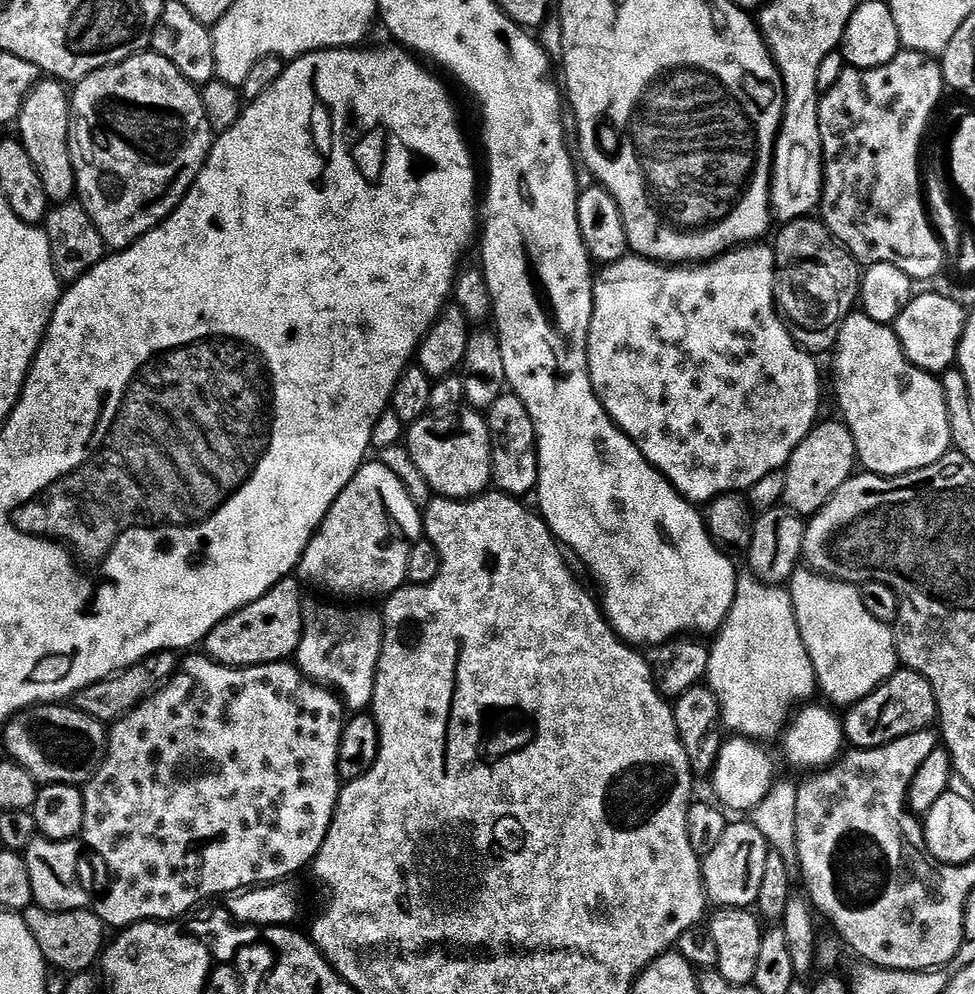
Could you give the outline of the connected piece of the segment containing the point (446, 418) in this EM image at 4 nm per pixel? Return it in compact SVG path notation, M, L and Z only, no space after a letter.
M467 406L449 411L429 411L427 416L407 425L406 447L437 497L473 500L489 491L492 484L492 439L483 411Z

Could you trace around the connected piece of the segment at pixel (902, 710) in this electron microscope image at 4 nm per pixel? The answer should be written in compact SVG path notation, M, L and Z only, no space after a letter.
M901 667L866 698L843 713L844 739L853 749L881 748L898 738L906 738L937 723L936 695L930 682L912 668Z

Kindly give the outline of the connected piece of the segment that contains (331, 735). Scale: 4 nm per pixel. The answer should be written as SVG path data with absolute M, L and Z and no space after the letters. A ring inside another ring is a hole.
M196 654L185 655L188 657L179 661L176 672L168 679L168 683L163 684L152 696L147 696L137 708L127 712L107 729L104 760L82 788L84 809L80 836L87 847L89 844L100 855L101 862L108 867L108 872L112 875L112 889L109 890L108 897L94 904L96 915L109 929L128 929L132 924L144 921L172 922L177 919L175 916L187 917L197 906L216 898L212 896L227 897L229 894L242 893L257 886L287 881L292 878L288 876L302 871L303 868L305 871L316 859L322 842L326 842L336 803L340 801L342 781L338 770L338 748L346 723L346 709L337 693L302 675L292 662L259 664L253 668L227 668L225 664L218 664L210 659L207 654L192 655ZM211 720L212 728L216 732L208 736L208 760L213 770L189 779L181 777L180 767L203 756L204 724L210 723ZM223 784L224 792L212 792Z

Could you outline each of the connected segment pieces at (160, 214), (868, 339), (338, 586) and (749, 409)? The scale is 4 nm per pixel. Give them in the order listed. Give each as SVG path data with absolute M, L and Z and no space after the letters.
M151 50L139 52L137 56L126 58L126 62L118 62L114 66L98 70L86 77L85 80L79 81L73 88L76 89L71 89L70 92L68 141L70 142L70 158L76 175L76 196L86 210L86 214L90 214L98 234L102 234L105 245L112 250L123 250L129 248L136 240L142 239L150 230L157 228L182 202L182 198L190 191L192 183L196 180L196 175L199 174L206 162L208 152L212 148L214 133L206 118L206 110L202 106L200 88L191 84L180 73L178 66L174 66L174 62L166 62L166 58L162 58L157 52Z
M853 310L840 327L835 356L839 415L854 438L856 459L865 473L873 476L910 474L938 462L952 448L943 383L933 373L923 372L918 366L911 364L896 336L895 327L874 322L874 318L867 316L863 310Z
M366 462L354 474L352 481L344 487L342 494L338 494L338 498L330 506L330 510L326 514L324 521L320 523L312 541L306 546L304 557L298 565L298 572L305 581L309 580L316 588L325 588L328 592L333 592L333 597L344 598L340 596L380 596L379 598L387 598L393 592L397 592L399 588L405 587L408 575L406 574L406 561L410 559L410 550L413 544L422 536L422 512L421 509L414 506L414 502L410 502L410 494L406 494L406 490L402 486L402 482L398 482L398 478L394 478L394 474L390 474L390 470L386 470L386 466L379 462Z
M753 242L745 244L739 248L732 249L731 252L723 252L721 256L714 260L705 260L694 264L662 264L655 260L648 260L643 254L625 254L618 262L605 264L595 273L592 282L592 317L590 318L590 330L588 331L588 373L590 382L594 386L594 394L602 402L602 406L608 412L610 419L617 424L626 435L633 440L638 446L638 450L645 456L656 469L670 481L674 487L679 490L685 500L692 501L697 506L707 505L708 501L713 500L716 496L721 496L727 492L743 493L744 488L752 488L759 480L767 478L771 472L779 473L784 465L794 454L794 450L805 438L812 433L812 429L818 423L816 415L820 412L820 372L816 369L816 364L811 355L805 352L796 340L788 333L788 325L784 323L776 306L776 254L771 247L768 248L764 242Z

